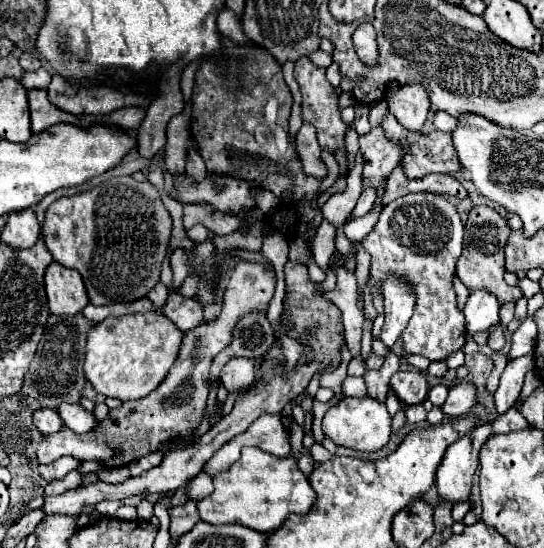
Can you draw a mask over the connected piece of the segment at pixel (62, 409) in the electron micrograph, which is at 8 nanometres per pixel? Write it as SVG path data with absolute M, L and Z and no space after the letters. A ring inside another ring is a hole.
M63 403L59 405L59 415L63 419L63 423L75 431L75 433L89 433L95 425L97 425L97 419L93 413L89 413L83 405L69 405L69 403Z

